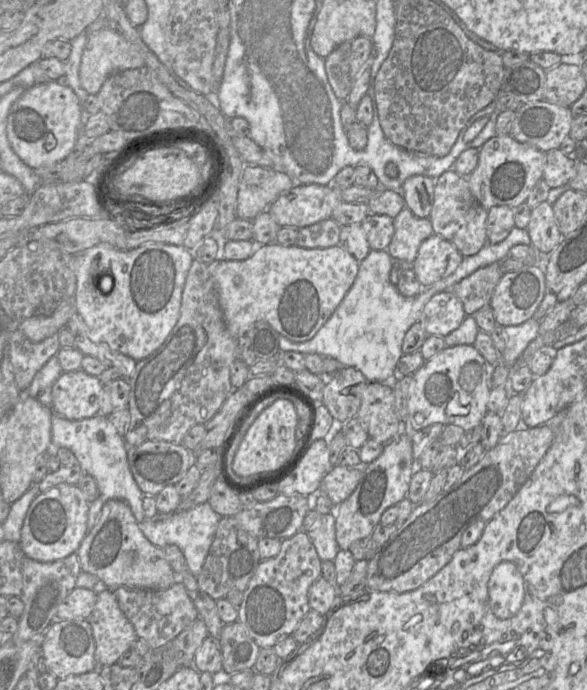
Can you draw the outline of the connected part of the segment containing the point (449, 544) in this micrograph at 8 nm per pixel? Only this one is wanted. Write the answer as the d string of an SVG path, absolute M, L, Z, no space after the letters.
M550 424L528 427L501 438L492 449L485 450L481 460L462 476L448 490L429 502L414 506L407 520L389 537L387 542L367 564L367 588L372 591L406 593L421 587L440 571L461 548L461 538L469 525L476 521L488 522L499 513L526 483L553 445L555 432Z

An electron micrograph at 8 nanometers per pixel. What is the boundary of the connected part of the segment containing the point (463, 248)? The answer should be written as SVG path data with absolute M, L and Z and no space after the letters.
M450 169L435 179L434 199L429 215L433 232L453 243L463 257L476 254L488 243L487 216L488 209L472 195L466 176L461 176Z

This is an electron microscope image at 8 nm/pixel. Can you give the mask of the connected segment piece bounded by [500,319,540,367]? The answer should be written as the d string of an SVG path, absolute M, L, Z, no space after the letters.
M530 319L520 325L503 327L506 346L500 362L509 367L516 365L529 343L539 335L539 324L540 320Z

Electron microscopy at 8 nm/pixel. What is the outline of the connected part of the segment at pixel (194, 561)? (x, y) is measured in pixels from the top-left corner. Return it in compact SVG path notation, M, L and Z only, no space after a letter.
M205 502L185 511L171 514L158 513L152 518L138 522L138 527L148 540L159 548L176 545L183 553L190 572L197 577L214 540L220 519L221 516L208 502Z

